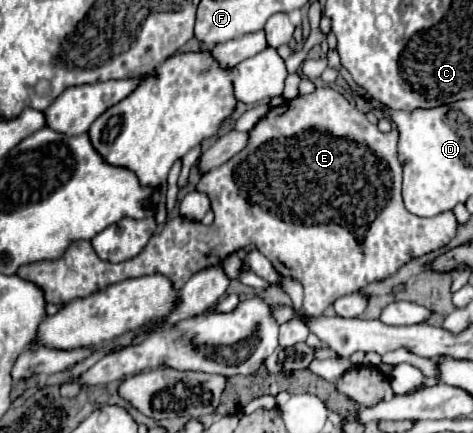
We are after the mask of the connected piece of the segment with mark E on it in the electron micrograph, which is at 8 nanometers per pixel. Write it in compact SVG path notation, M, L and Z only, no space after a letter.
M328 86L316 88L312 94L286 100L272 108L248 132L246 148L242 148L222 166L202 174L196 188L210 198L210 206L214 210L214 222L210 226L176 216L166 222L160 234L150 238L138 256L126 262L112 264L100 260L90 240L82 240L74 242L60 260L26 264L20 266L16 274L22 280L36 284L44 292L44 300L48 304L66 304L74 298L84 298L86 294L102 290L108 284L150 274L162 274L170 278L172 286L178 290L192 274L208 266L216 266L216 262L222 262L240 248L254 244L282 276L294 278L302 284L304 312L310 316L322 316L322 312L340 296L356 292L374 280L382 280L394 274L406 262L446 246L456 234L456 216L452 212L422 218L410 214L404 208L400 196L402 166L398 162L396 144L396 128L384 134L378 130L378 126L368 122L366 114L352 106L338 90Z

